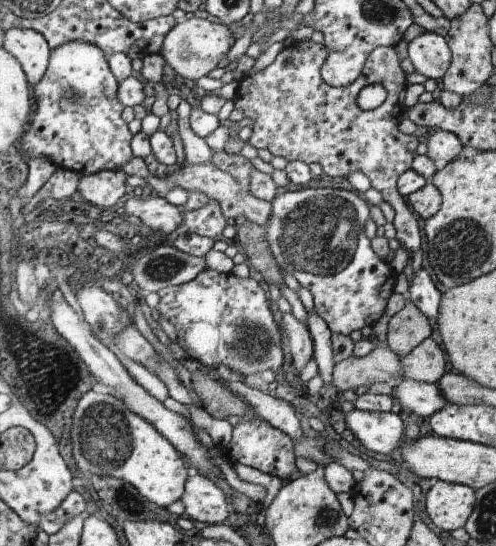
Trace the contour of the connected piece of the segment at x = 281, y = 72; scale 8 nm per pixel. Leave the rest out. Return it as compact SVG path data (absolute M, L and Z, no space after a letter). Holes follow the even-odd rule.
M294 42L280 51L265 69L250 77L250 95L248 85L244 89L242 81L234 102L235 107L242 109L245 117L252 121L252 133L247 142L256 149L268 149L272 155L282 156L289 162L320 163L323 172L330 177L348 177L350 173L362 172L382 194L383 200L393 207L396 238L413 253L422 243L420 227L408 201L400 195L397 181L405 171L414 169L418 145L425 138L402 129L402 121L410 115L410 108L404 103L410 87L410 73L402 69L402 53L392 46L378 46L365 61L357 80L339 88L326 84L320 77L320 68L327 55L323 43ZM373 83L381 83L388 97L378 110L364 111L356 103L357 93ZM406 111L408 115L404 117Z

